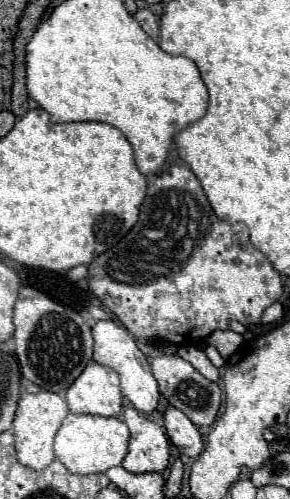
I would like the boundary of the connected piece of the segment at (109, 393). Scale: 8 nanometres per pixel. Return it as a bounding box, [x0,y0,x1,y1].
[67,363,123,417]

